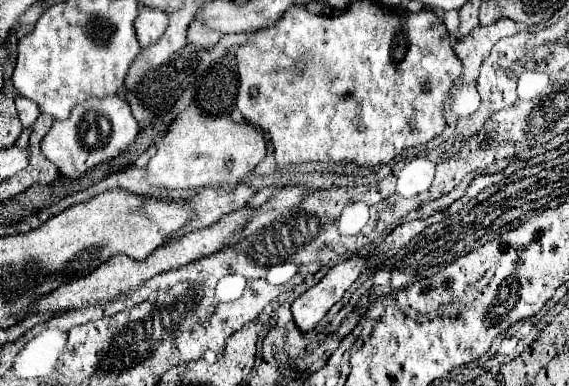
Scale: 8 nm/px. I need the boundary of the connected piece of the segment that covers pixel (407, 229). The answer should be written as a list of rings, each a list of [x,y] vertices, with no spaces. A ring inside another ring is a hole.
[[[440,210],[436,214],[432,214],[430,218],[426,220],[412,220],[412,222],[404,222],[400,226],[396,226],[392,232],[390,232],[390,242],[394,242],[394,248],[400,250],[402,246],[406,246],[406,242],[410,242],[416,234],[420,234],[426,226],[434,224],[434,222],[440,222],[446,218],[446,210]]]

